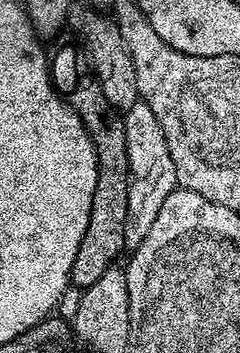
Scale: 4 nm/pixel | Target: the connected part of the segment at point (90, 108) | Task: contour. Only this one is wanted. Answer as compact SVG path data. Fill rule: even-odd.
M75 43L64 44L50 56L50 71L52 73L52 85L56 87L56 93L68 103L80 115L81 122L86 126L86 134L96 151L98 158L98 186L94 186L94 202L90 206L90 222L86 222L86 234L82 234L82 246L78 246L78 255L74 258L71 283L83 290L94 286L106 270L117 263L120 252L125 251L124 231L126 230L126 198L128 197L128 155L126 154L126 130L121 113L113 108L106 98L96 74L92 70L92 61L88 59L88 53L83 47Z

